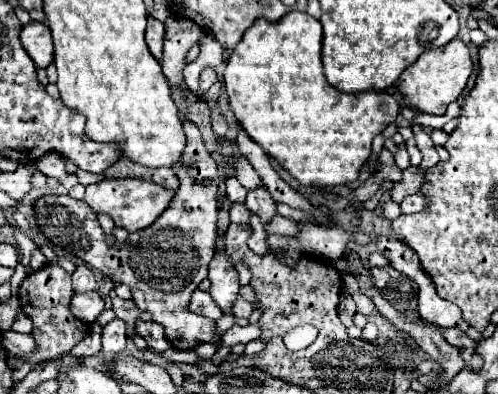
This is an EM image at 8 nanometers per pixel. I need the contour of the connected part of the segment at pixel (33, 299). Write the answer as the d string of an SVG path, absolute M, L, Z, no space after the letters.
M46 263L42 269L26 275L26 279L20 285L20 303L22 303L22 311L30 319L34 319L32 337L36 341L36 349L28 355L18 356L23 362L38 363L50 357L60 357L86 337L88 325L72 317L70 313L70 307L68 307L70 295L72 295L70 273L66 273L58 263Z

